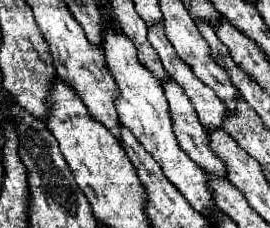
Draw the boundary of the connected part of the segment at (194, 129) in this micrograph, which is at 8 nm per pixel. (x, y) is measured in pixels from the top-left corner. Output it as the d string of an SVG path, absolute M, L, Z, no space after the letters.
M172 78L166 80L162 86L166 90L166 98L174 118L174 132L180 146L204 172L214 172L214 176L226 178L224 162L218 158L216 152L212 152L208 132L200 124L198 114L188 96L184 94L184 90Z

